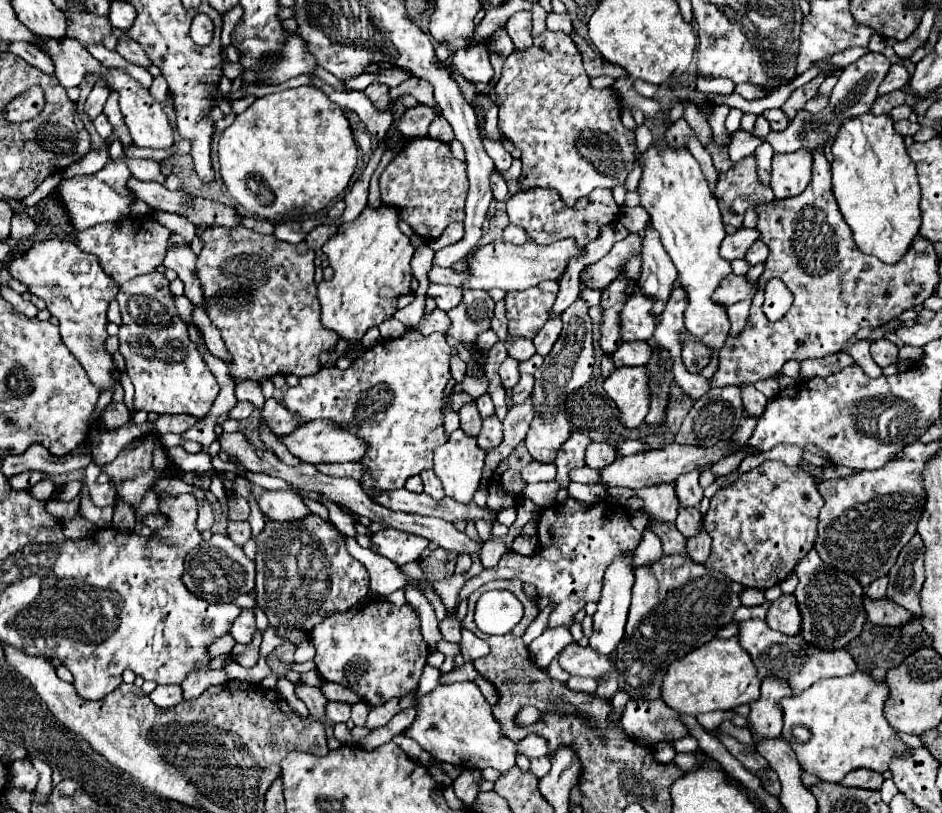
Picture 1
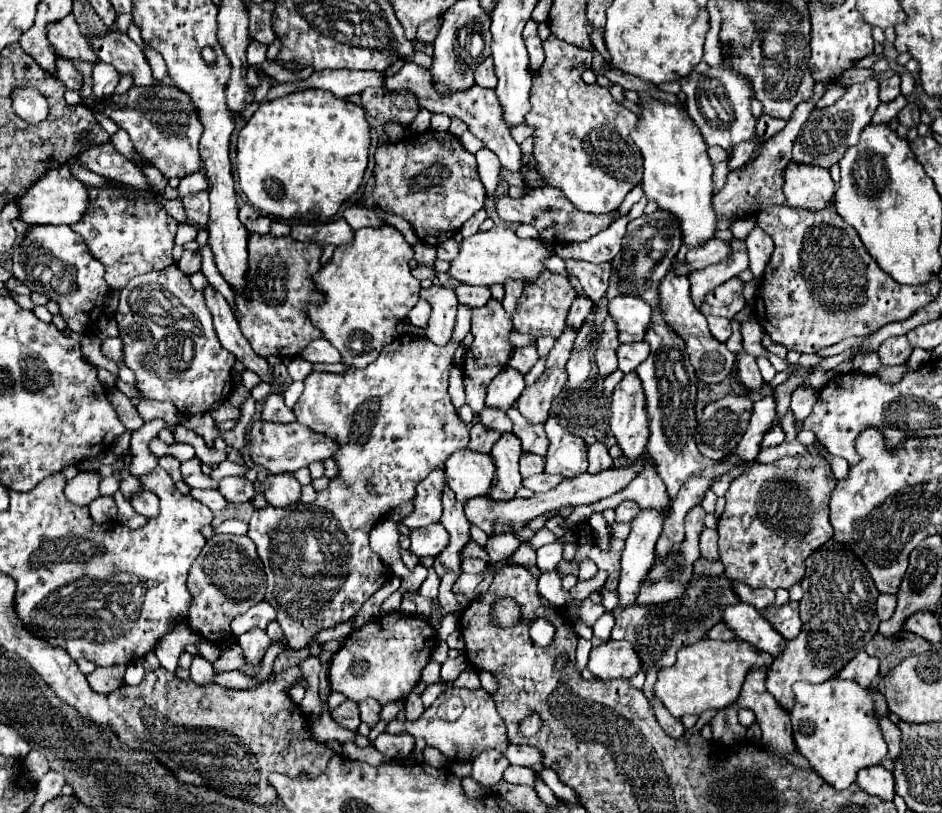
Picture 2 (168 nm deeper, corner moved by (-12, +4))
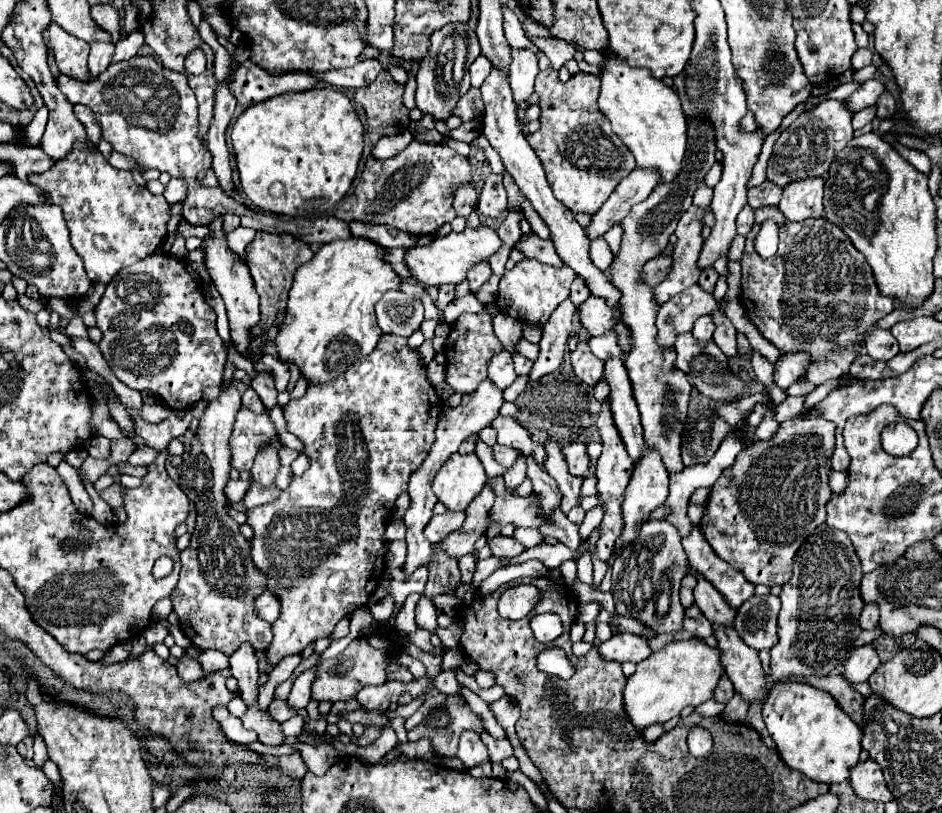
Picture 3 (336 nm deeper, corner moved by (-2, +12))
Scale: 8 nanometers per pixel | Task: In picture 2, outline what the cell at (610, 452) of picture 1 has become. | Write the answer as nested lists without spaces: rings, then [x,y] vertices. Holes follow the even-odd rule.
[[[600,442],[588,446],[588,472],[594,474],[594,472],[602,472],[606,468],[612,468],[612,458],[608,456],[608,448]]]

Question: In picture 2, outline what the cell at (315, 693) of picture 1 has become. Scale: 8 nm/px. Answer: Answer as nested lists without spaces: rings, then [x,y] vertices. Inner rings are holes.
[[[346,700],[338,710],[334,710],[334,712],[332,712],[332,718],[334,718],[340,726],[344,726],[344,728],[348,728],[348,730],[352,730],[352,732],[354,732],[354,730],[360,726],[358,704],[356,704],[356,702]]]

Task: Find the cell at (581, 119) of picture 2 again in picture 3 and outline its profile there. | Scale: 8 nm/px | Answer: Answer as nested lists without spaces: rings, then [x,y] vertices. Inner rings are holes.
[[[546,68],[536,76],[534,92],[540,96],[540,128],[528,134],[528,142],[544,164],[554,196],[572,212],[596,214],[616,184],[636,168],[634,156],[612,132],[608,116],[598,108],[598,76],[572,74],[568,82],[562,82],[554,68]]]

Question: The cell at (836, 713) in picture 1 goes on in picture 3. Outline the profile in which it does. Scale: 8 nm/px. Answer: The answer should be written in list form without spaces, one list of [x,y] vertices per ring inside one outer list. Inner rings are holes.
[[[788,680],[770,688],[762,716],[782,760],[810,780],[840,784],[848,780],[850,768],[858,764],[858,756],[862,752],[862,728],[848,718],[832,694],[816,690],[804,682]]]

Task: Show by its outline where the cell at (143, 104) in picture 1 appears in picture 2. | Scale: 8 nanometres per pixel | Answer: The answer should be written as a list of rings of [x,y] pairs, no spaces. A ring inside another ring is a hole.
[[[86,32],[86,38],[92,46],[92,50],[98,54],[98,58],[106,64],[112,64],[120,74],[132,74],[134,76],[134,84],[136,86],[150,86],[154,82],[152,78],[152,72],[150,72],[150,66],[142,54],[142,50],[122,32],[106,32],[104,36],[96,36],[96,34],[90,34]]]

